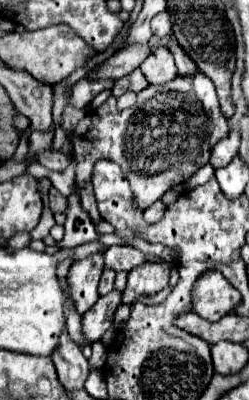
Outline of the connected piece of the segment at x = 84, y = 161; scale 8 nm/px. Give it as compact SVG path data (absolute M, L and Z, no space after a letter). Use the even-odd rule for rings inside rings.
M200 72L192 78L178 76L168 84L144 88L138 92L136 104L126 110L120 110L116 98L110 96L92 114L86 114L70 136L74 146L72 156L78 162L76 194L80 196L80 206L94 222L100 220L90 182L92 168L98 160L112 160L124 170L136 206L144 210L162 198L168 188L186 182L198 168L202 168L208 162L212 148L228 134L230 126L220 112L214 84Z

